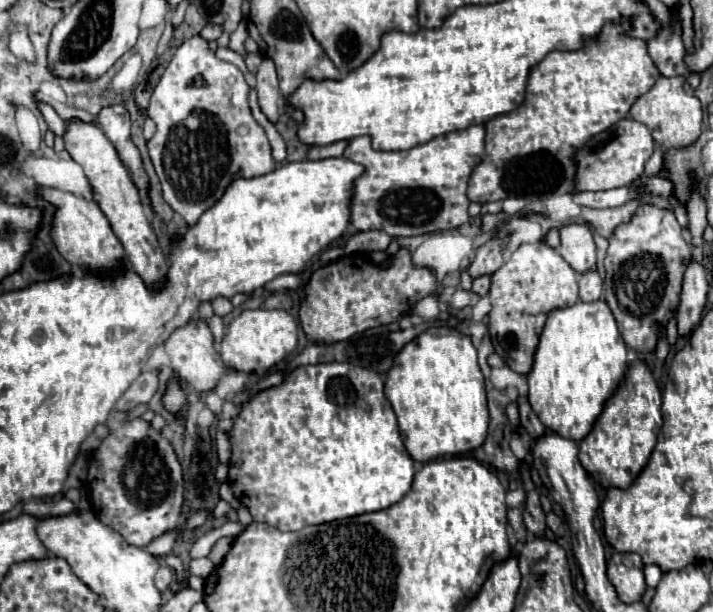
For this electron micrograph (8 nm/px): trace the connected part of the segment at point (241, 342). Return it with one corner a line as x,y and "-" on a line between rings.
244,310
228,326
220,346
220,358
228,368
244,374
264,376
272,366
286,360
298,346
298,326
284,310

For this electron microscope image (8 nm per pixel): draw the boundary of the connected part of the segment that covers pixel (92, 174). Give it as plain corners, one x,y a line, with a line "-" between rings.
68,120
68,132
64,136
64,142
66,142
66,150
70,152
70,156
84,168
86,176
90,178
94,198
96,198
98,206
102,208
102,212
106,214
106,218
110,220
114,234
122,242
126,258
130,260
130,268
144,280
144,284
152,292
158,292
166,282
168,264
158,246
156,234
150,228
144,206
140,202
140,194
138,194
128,170
122,166
112,142
102,134
102,130
98,126
84,124
80,120

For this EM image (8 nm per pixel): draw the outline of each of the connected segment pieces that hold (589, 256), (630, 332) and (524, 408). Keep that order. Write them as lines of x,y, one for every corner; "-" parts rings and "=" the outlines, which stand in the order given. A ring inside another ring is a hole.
588,224
564,226
560,230
560,238
560,256
574,268
574,272
584,274
596,268
596,244
=
652,204
640,206
630,222
620,224
610,238
608,254
604,260
606,276
606,304
610,306
618,330
628,348
636,354
650,354
656,350
660,334
654,324
666,326
680,304
680,290
684,270
692,260
690,244
682,238
682,228
672,210
=
518,398
518,408
520,408
520,422
522,428
530,434
532,440
538,440
540,436
544,436
548,430
544,428
544,424
538,420
538,416
532,412
530,404
526,398

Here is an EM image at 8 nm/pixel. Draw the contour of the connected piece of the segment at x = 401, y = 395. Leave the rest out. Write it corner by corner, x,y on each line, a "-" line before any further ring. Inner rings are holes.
428,328
418,338
408,342
386,378
386,398
390,400
404,446
412,460
418,462
432,462
440,456
454,456
462,452
472,452
482,446
486,432
488,432
488,406
486,406
486,390
484,390
484,376
480,372
476,360
476,348
472,346
470,338
454,328

